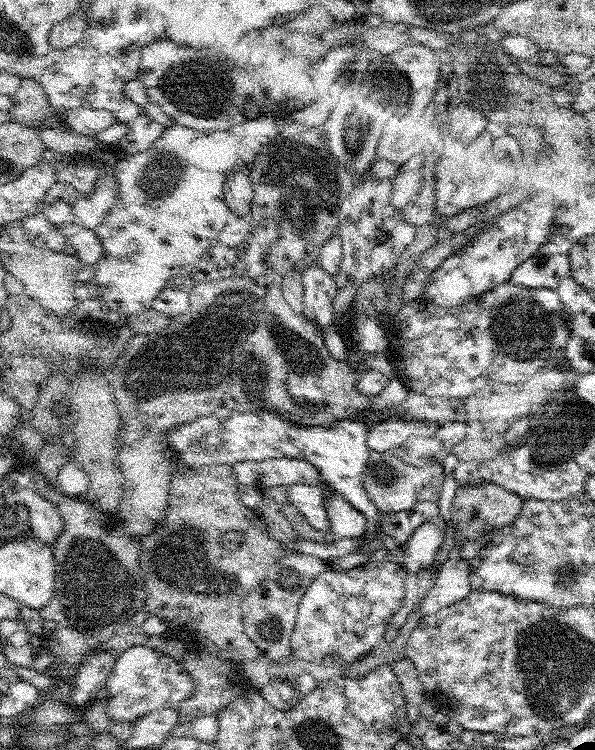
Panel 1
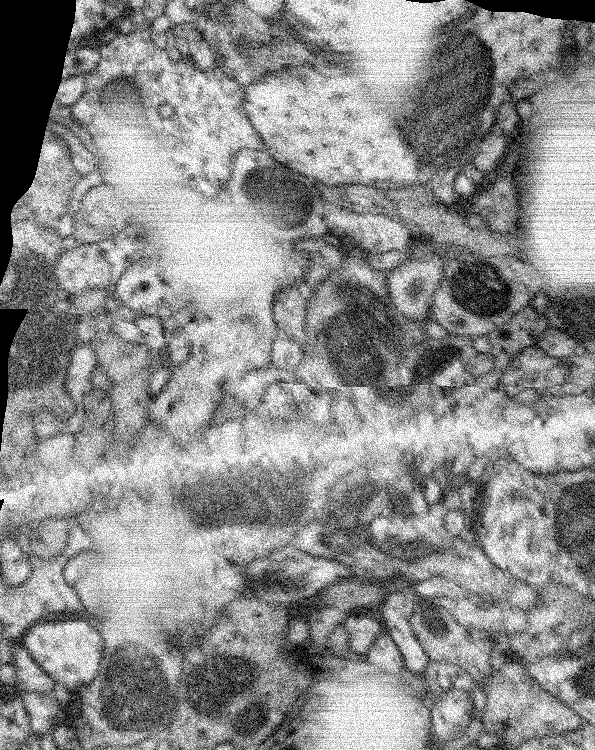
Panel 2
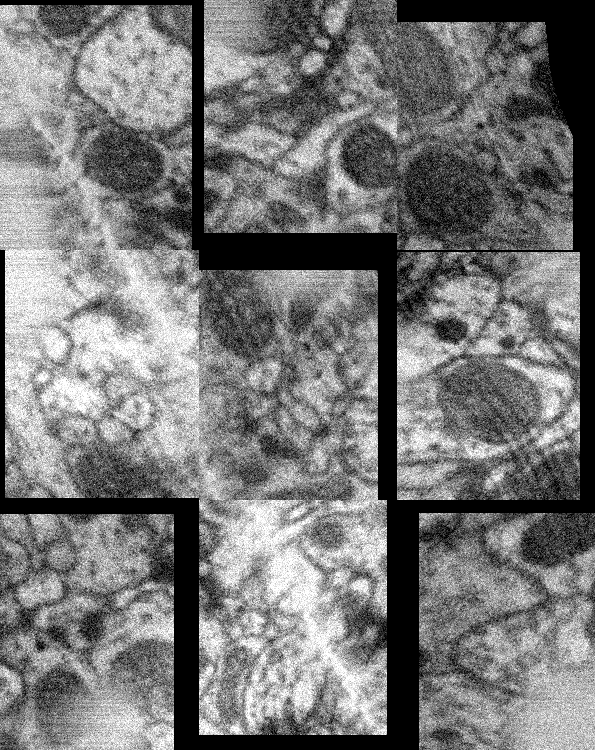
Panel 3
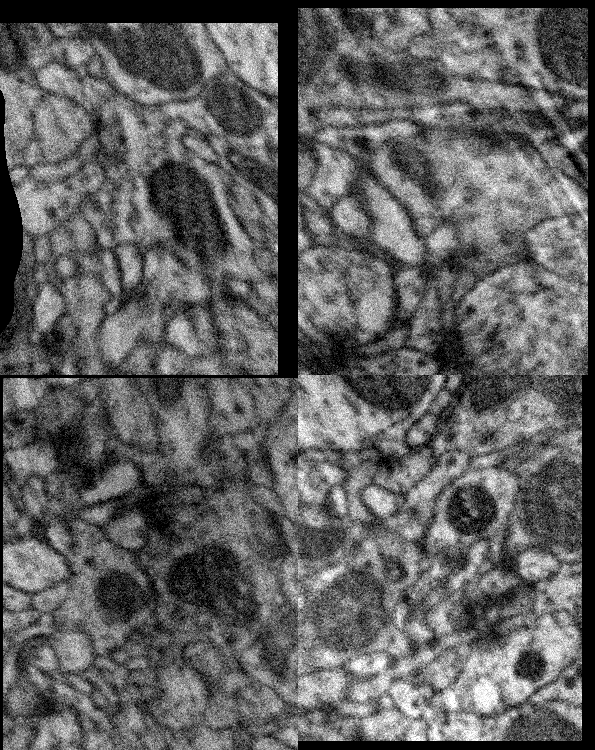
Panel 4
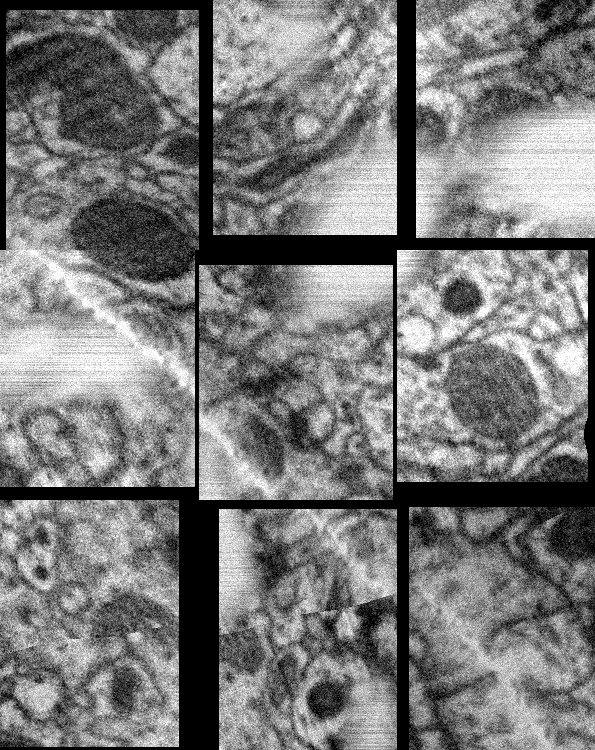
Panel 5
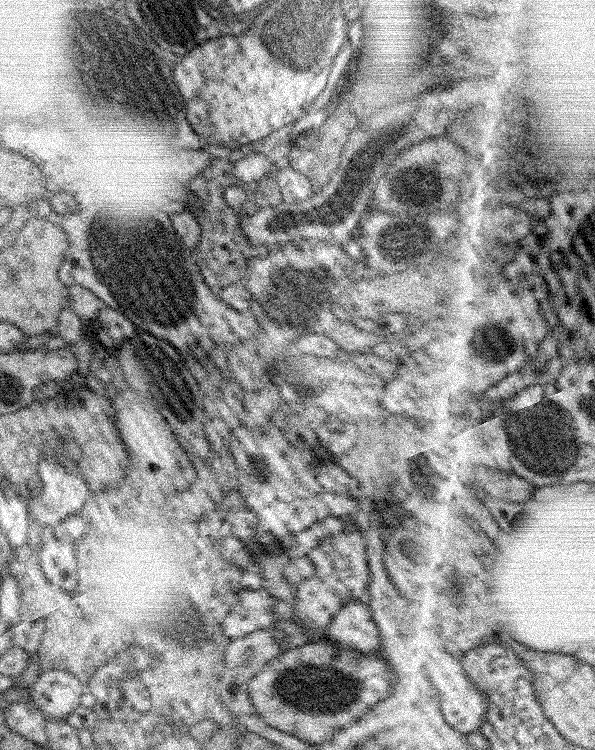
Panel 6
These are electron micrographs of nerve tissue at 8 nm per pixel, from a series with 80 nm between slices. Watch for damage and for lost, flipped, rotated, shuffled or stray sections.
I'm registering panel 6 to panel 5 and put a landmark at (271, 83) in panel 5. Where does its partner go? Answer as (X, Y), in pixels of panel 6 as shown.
(270, 135)

